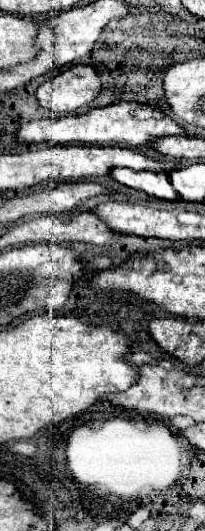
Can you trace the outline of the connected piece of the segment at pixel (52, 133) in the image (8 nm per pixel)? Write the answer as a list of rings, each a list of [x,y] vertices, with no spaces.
[[[117,102],[105,108],[93,108],[85,114],[63,116],[57,122],[51,120],[31,120],[17,130],[19,142],[59,142],[59,144],[119,144],[119,146],[145,146],[161,136],[185,134],[185,128],[179,126],[171,116],[163,114],[157,106],[137,104],[137,102]]]

